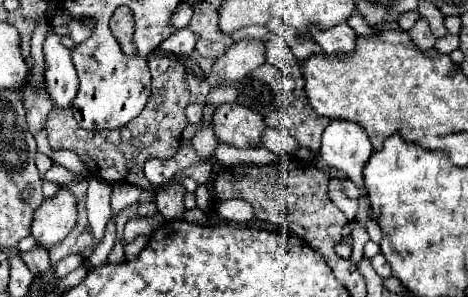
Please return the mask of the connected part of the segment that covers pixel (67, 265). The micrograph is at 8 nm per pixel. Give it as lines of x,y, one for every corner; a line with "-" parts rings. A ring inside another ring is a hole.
71,254
71,256
65,256
57,266
55,266
55,274
57,276
67,276
69,272
73,272
75,268
79,268
83,264
83,256
79,254

